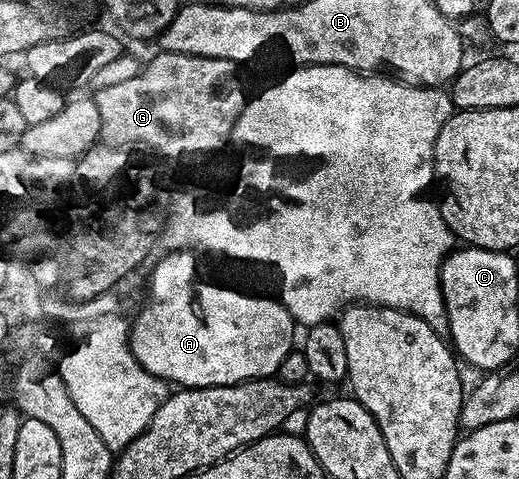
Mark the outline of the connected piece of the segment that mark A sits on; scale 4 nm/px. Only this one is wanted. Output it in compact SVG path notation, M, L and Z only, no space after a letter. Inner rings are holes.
M191 249L167 251L164 259L152 269L147 300L135 323L133 319L130 324L131 352L146 371L180 388L233 385L274 376L281 361L285 361L287 354L296 346L295 320L278 298L266 299L263 295L250 295L247 291L226 287L215 279L207 279L194 253Z

